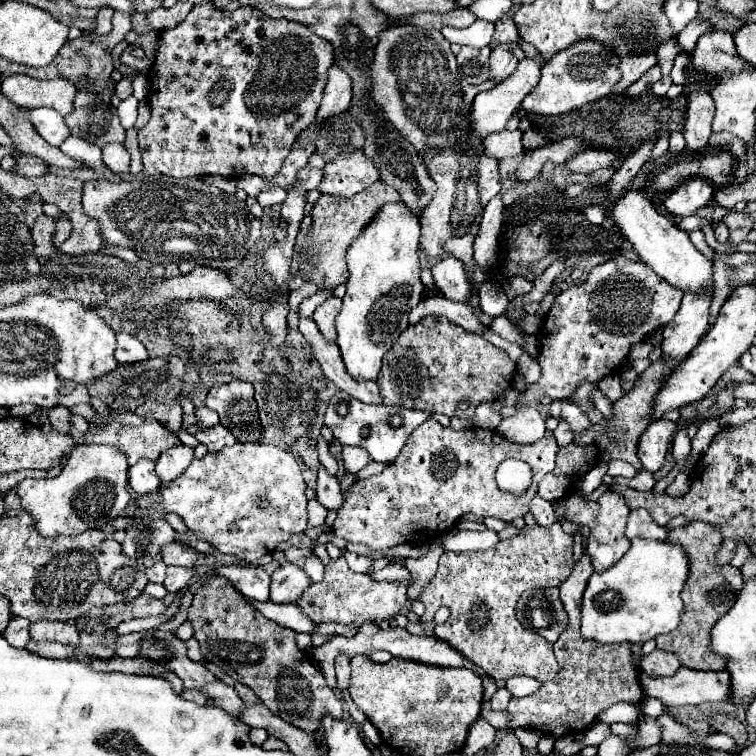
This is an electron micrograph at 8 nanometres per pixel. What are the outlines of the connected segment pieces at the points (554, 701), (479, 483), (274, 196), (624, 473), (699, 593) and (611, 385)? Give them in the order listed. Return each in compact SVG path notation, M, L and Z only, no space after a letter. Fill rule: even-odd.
M583 553L581 561L575 563L571 577L559 587L561 589L561 603L569 617L565 633L553 645L555 657L559 661L559 673L551 683L543 683L533 695L511 699L509 701L509 723L511 729L531 729L541 731L543 735L551 735L553 739L573 735L591 727L599 715L615 703L631 703L639 705L643 701L643 689L639 681L639 671L633 663L631 643L619 645L603 645L591 639L585 639L579 631L581 627L581 601L587 587L587 581L593 573L591 561L587 553ZM545 725L545 729L543 729Z
M427 419L423 425L419 425L415 429L415 433L411 433L403 453L399 455L399 459L395 463L387 465L383 473L373 475L369 479L355 481L351 485L343 507L337 511L337 519L333 523L333 533L345 541L365 543L373 551L379 551L379 549L389 549L393 545L410 542L416 544L439 538L441 533L453 529L457 519L465 513L473 513L477 519L497 517L505 523L511 523L515 517L523 517L529 511L529 501L537 493L537 483L541 481L541 477L545 473L549 473L555 467L557 451L559 451L559 447L553 437L543 437L531 445L517 445L517 443L511 443L505 437L501 437L497 431L489 431L489 429L455 431L451 427L441 427L435 419ZM507 457L519 457L521 461L529 463L533 469L533 483L523 495L505 493L497 487L495 472L499 463L503 463Z
M271 186L263 191L261 195L257 196L259 205L261 205L263 209L265 209L265 207L271 207L271 205L280 204L285 198L285 191L277 186Z
M613 459L613 461L609 461L609 469L607 469L607 473L611 475L611 477L635 477L637 475L637 469L633 467L633 465L629 465L627 461L617 461L617 459Z
M693 521L683 527L677 527L669 531L667 541L683 545L687 549L687 555L691 559L691 577L687 579L687 587L683 589L683 621L675 633L659 635L657 649L675 653L679 657L679 663L689 669L697 671L721 671L727 665L727 659L717 655L711 649L711 627L733 607L735 597L743 589L743 575L733 565L719 565L715 555L721 549L723 535L715 525L709 525L705 521Z
M619 373L603 377L603 381L599 381L599 389L601 389L601 393L605 393L605 395L609 397L611 403L619 401L619 399L625 395L625 389L623 389L623 385L621 385Z

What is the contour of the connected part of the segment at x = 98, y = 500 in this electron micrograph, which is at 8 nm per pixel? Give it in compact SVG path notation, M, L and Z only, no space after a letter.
M79 445L71 451L63 471L53 477L53 479L25 479L19 485L15 485L15 491L21 497L23 509L27 509L35 521L37 529L45 537L53 535L77 535L89 529L101 529L103 525L109 525L115 517L119 517L127 503L129 503L129 493L127 493L127 457L119 453L119 449L111 445Z

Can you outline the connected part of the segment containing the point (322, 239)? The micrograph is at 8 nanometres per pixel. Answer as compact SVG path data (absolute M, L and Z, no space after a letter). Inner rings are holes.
M377 181L363 189L361 193L353 197L339 197L339 195L321 195L319 201L313 205L311 217L313 223L307 231L305 245L301 247L301 273L305 281L311 281L317 285L317 289L333 291L341 283L347 283L349 271L345 253L351 247L351 243L361 235L361 231L375 219L375 215L387 205L387 203L401 203L401 195L387 187L385 183Z

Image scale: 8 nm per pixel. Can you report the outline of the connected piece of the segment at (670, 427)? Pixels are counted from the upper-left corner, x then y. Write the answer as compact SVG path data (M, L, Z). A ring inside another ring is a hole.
M657 421L651 423L645 433L639 439L639 447L637 447L637 457L643 465L643 469L655 473L657 469L661 469L663 461L665 461L665 453L669 449L671 443L671 435L675 433L677 423L673 421Z

